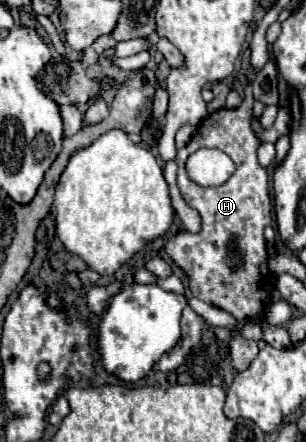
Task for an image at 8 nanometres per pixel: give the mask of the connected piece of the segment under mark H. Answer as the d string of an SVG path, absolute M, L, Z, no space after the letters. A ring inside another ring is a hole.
M252 80L244 86L244 102L246 108L226 109L221 108L208 116L198 128L192 140L178 150L176 164L178 164L178 188L182 192L182 198L200 212L202 216L202 230L198 234L178 232L178 236L170 238L166 244L166 254L172 258L172 262L184 270L188 276L188 288L192 296L198 300L212 304L220 310L226 310L232 314L238 324L234 328L216 328L210 326L210 330L224 340L230 346L230 358L234 372L244 372L250 366L250 360L258 354L258 346L252 340L246 340L242 336L242 328L248 322L258 322L266 316L266 306L272 300L272 290L276 286L276 276L268 268L268 248L264 238L264 228L272 222L272 204L268 194L268 174L256 160L256 148L260 140L250 130L250 102L252 102ZM204 136L208 138L222 138L222 142L204 142ZM200 148L218 148L226 152L232 162L236 164L234 176L222 186L200 186L192 182L186 174L186 160L190 154L194 154Z

